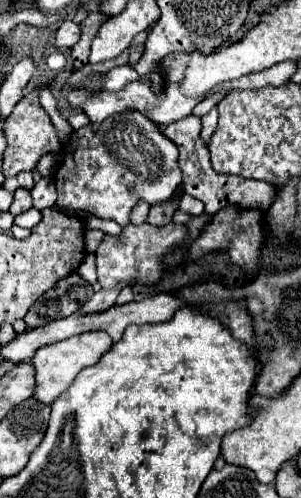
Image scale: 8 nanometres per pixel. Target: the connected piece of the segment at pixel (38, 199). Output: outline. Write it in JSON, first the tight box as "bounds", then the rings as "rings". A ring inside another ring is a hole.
{"bounds":[31,179,57,211],"rings":[[[39,179],[35,183],[35,187],[31,189],[31,197],[33,197],[33,207],[43,211],[47,207],[55,207],[55,199],[57,199],[57,191],[55,191],[55,183],[49,179]]]}

